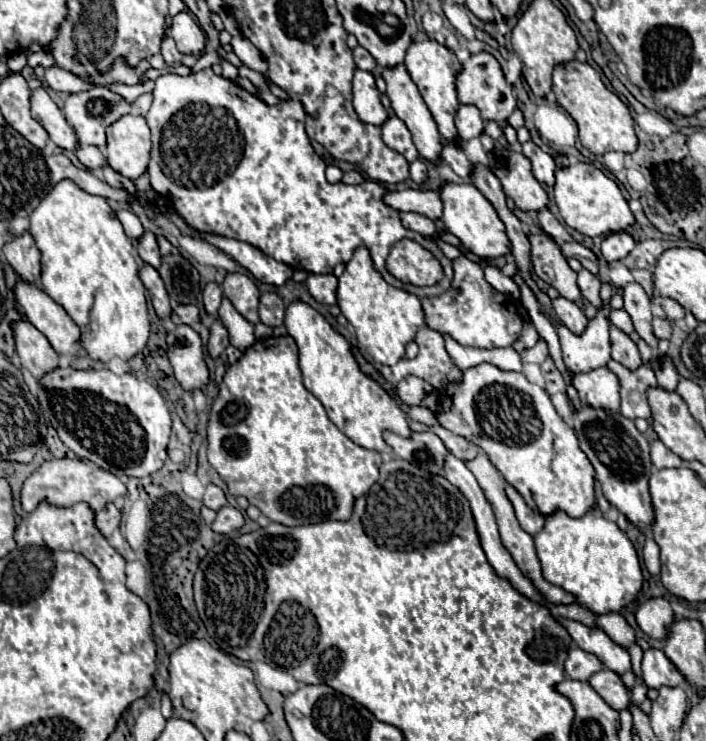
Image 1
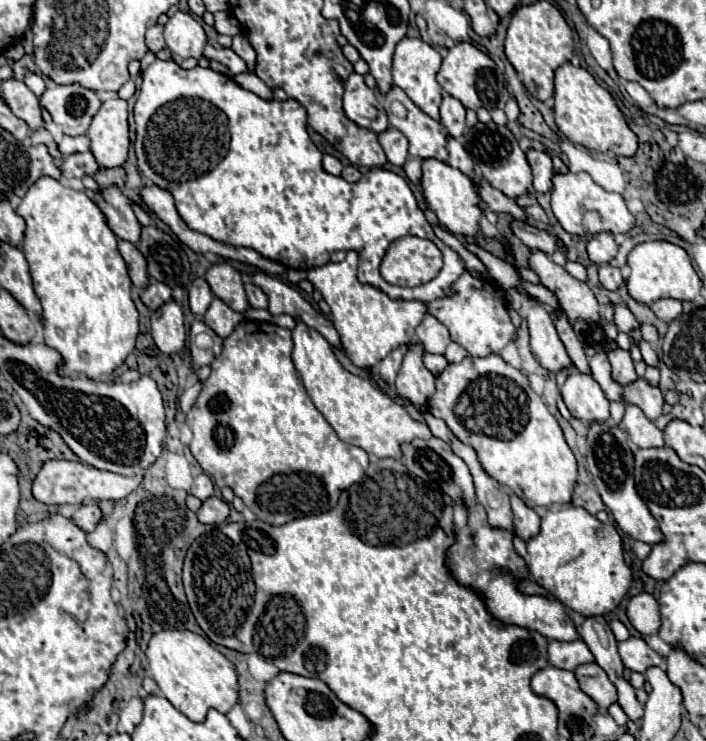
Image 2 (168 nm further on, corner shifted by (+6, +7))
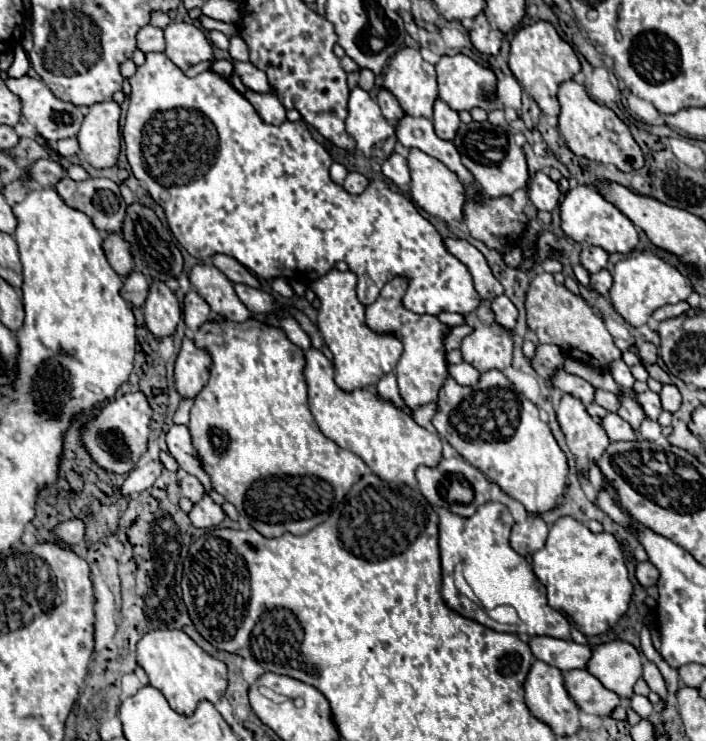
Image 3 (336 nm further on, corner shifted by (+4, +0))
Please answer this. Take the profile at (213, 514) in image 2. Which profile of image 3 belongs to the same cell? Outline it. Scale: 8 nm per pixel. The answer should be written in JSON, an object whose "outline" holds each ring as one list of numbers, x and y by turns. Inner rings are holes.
{"outline":[[203,496,203,500,197,502,193,506,193,510,189,512,189,518,191,518,193,526,197,526,197,528,213,528,223,522,225,512,209,496]]}

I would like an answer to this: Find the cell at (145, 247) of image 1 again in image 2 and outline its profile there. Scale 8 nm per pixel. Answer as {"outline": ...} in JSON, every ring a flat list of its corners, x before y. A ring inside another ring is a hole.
{"outline":[[117,185,101,187,101,193,95,193,93,201,101,209,101,213,107,221,107,225,111,227,111,231,119,239,125,239,129,243,139,241,139,227,141,225,135,219,135,213,131,209,129,199,121,193,121,189]]}

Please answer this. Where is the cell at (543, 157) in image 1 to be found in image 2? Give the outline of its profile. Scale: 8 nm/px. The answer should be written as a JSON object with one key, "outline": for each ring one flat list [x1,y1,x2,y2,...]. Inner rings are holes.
{"outline":[[535,149,527,151,527,161,533,169,533,189,537,193,549,193,553,189,553,163,551,157,545,153,539,153]]}

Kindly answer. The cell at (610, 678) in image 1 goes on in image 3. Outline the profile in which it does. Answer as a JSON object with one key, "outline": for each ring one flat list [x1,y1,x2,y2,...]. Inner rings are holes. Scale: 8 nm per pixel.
{"outline":[[569,670,565,672,565,686,569,696,577,702,581,712,609,716,615,706,621,704,621,698,601,686,601,682,587,670]]}

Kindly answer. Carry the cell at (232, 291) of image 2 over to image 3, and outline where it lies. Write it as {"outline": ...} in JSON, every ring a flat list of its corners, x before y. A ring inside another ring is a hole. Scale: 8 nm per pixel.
{"outline":[[197,264,189,272,189,278,215,314,233,322,245,322,251,316,247,306,237,298,233,282,219,268]]}

